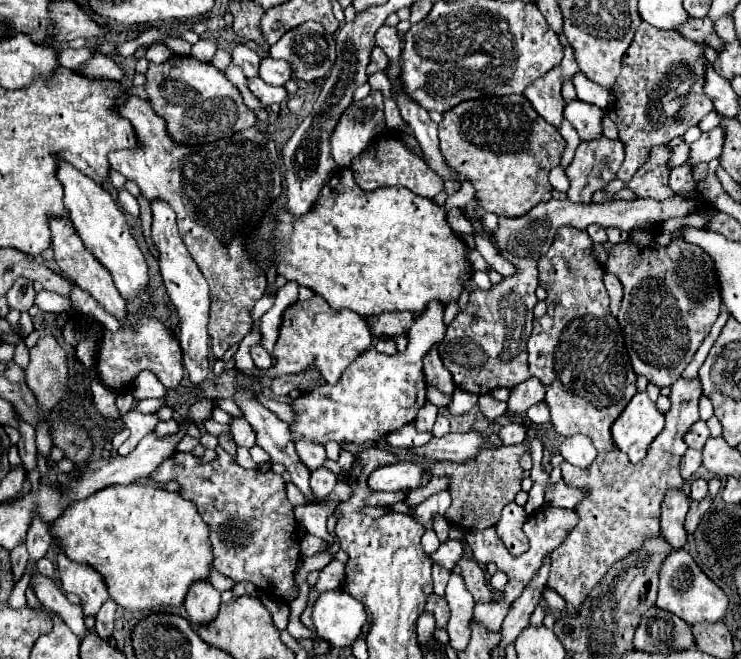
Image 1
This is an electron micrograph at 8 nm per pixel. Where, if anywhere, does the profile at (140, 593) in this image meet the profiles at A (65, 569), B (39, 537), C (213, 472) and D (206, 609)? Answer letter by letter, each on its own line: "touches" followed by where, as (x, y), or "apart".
A: touches (90, 567)
B: touches (50, 534)
C: touches (204, 523)
D: touches (190, 588)

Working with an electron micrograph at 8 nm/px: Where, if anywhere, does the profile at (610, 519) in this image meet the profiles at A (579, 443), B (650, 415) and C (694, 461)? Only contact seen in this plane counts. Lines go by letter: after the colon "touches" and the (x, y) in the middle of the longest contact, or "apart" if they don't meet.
A: touches (581, 467)
B: touches (648, 448)
C: touches (678, 466)

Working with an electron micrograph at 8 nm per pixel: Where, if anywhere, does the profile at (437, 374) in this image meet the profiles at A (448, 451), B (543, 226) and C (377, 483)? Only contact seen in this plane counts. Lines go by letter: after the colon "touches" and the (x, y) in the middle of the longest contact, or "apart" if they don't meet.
A: apart
B: touches (445, 367)
C: apart

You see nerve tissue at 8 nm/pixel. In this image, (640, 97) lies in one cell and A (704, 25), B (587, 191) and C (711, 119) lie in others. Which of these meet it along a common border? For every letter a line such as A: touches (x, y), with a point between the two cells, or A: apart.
A: touches (690, 38)
B: touches (624, 156)
C: touches (704, 116)

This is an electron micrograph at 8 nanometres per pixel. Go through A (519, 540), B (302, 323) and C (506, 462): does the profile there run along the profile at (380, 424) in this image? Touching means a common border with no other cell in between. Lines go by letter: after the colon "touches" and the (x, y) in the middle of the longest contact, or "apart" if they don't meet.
A: apart
B: touches (347, 367)
C: apart

